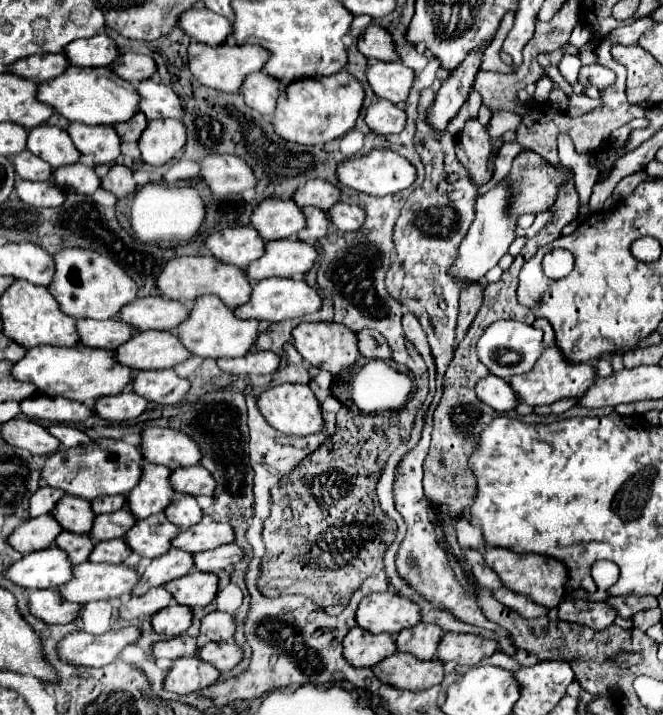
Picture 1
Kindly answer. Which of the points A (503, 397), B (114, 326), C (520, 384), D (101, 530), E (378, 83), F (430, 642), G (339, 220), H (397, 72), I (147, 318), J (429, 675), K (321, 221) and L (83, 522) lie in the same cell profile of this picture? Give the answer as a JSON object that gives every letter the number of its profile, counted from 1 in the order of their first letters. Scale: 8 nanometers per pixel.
{"A":1,"B":2,"C":3,"D":4,"E":5,"F":6,"G":7,"H":5,"I":8,"J":9,"K":10,"L":11}

